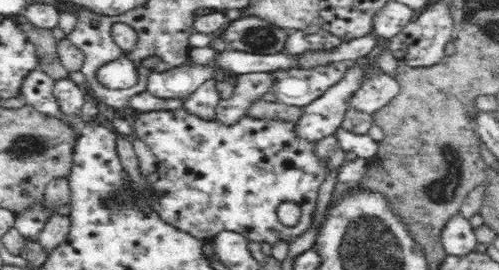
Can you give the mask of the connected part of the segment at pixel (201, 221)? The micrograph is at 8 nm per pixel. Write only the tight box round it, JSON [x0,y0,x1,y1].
[133,107,328,243]

